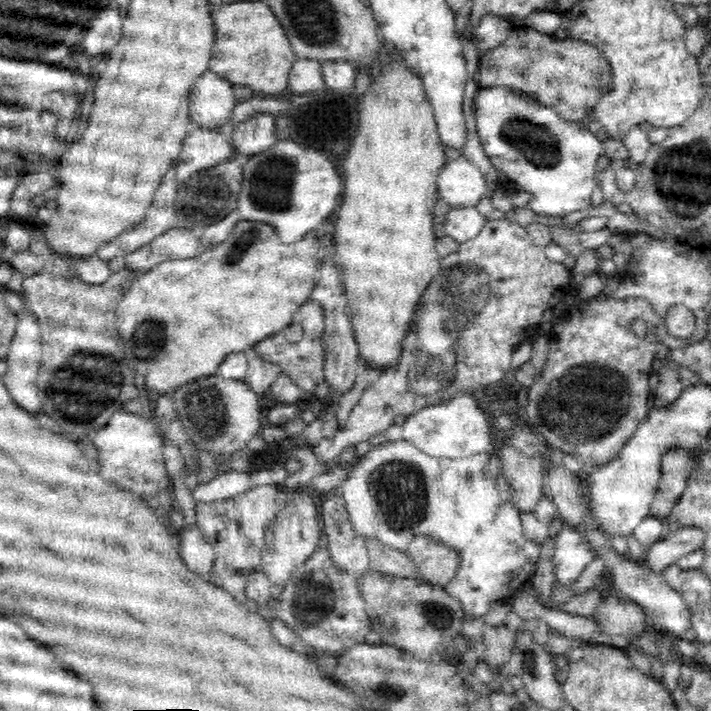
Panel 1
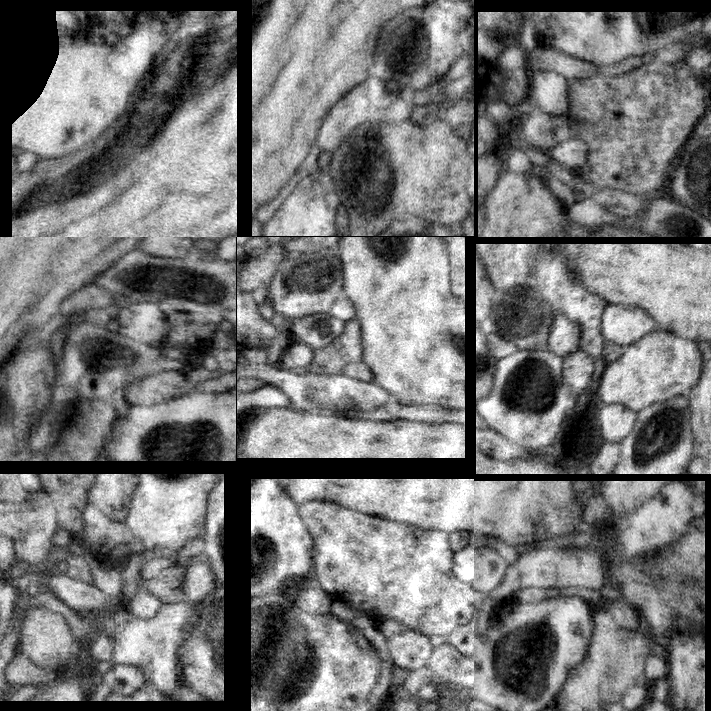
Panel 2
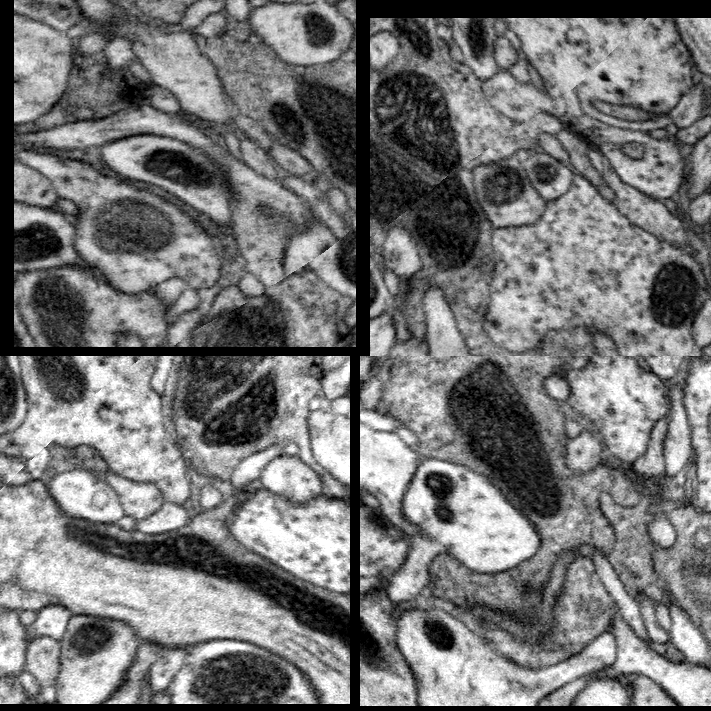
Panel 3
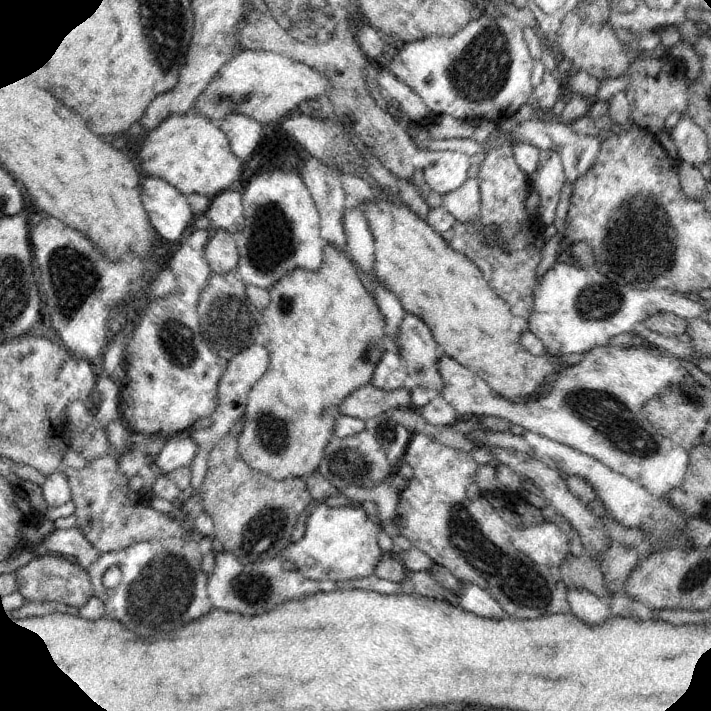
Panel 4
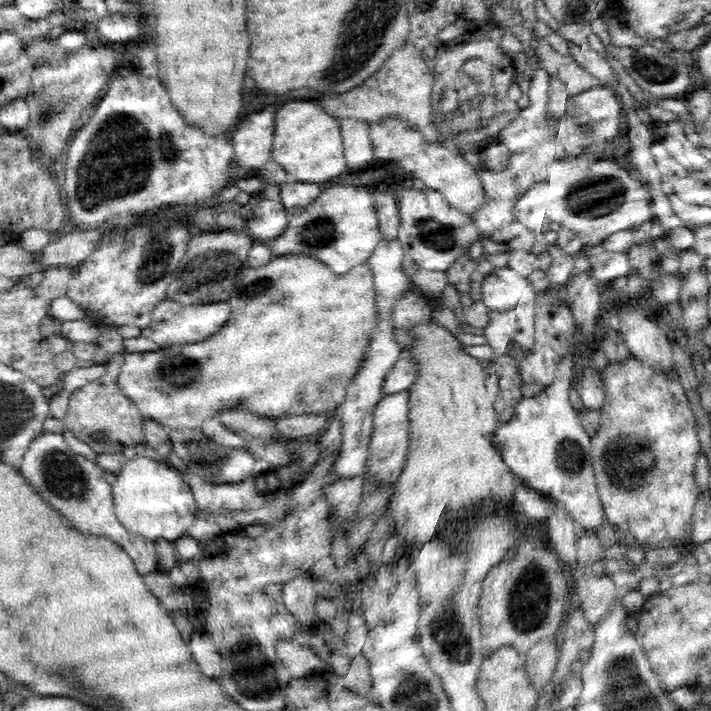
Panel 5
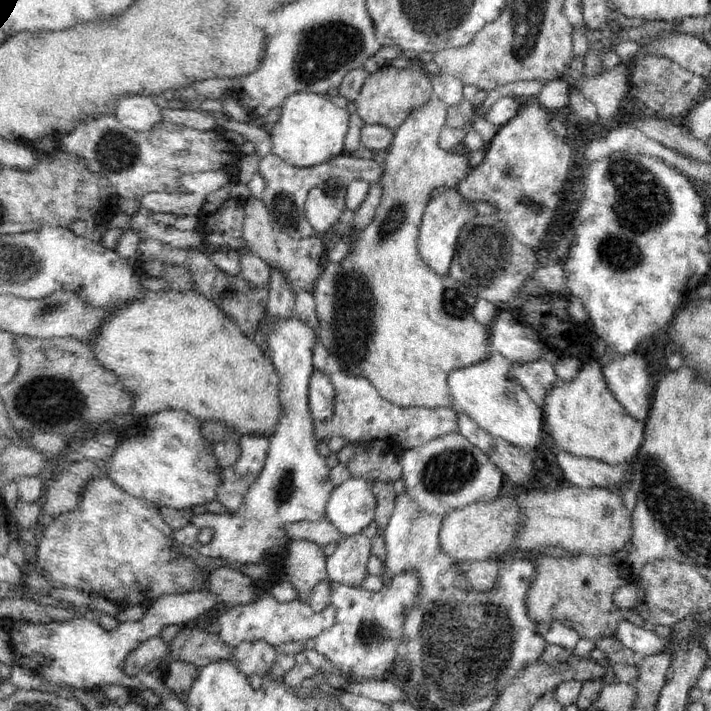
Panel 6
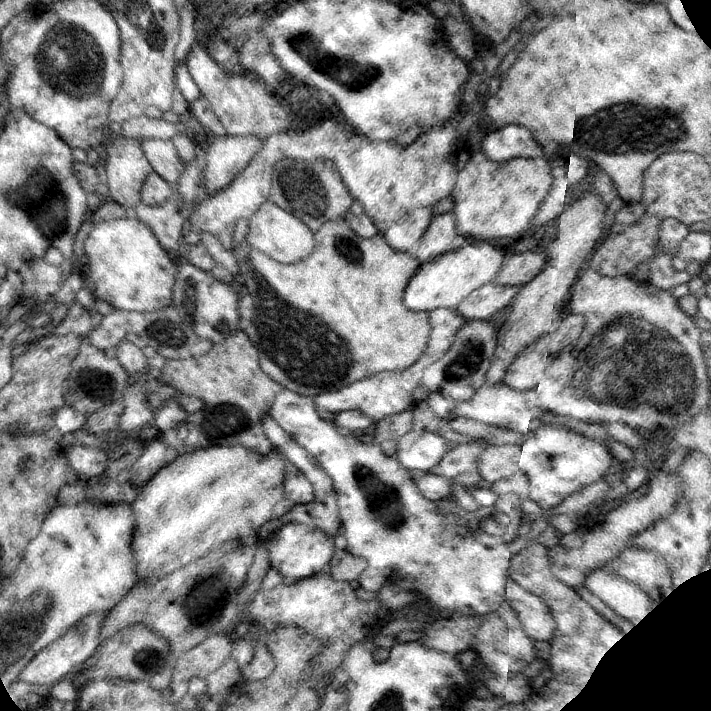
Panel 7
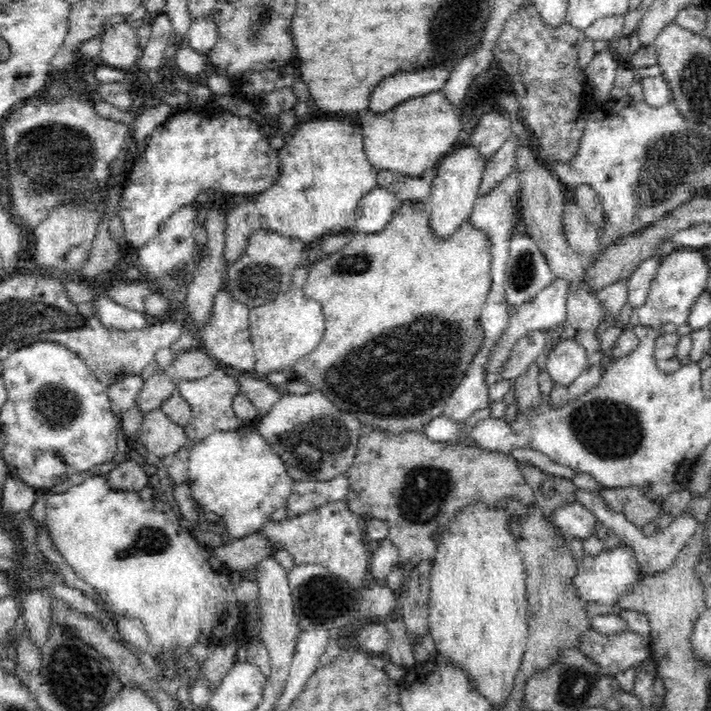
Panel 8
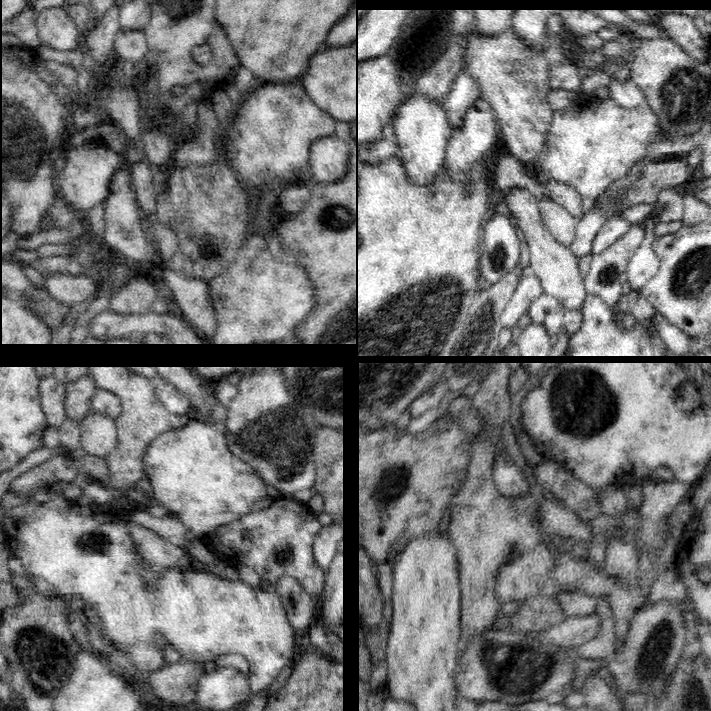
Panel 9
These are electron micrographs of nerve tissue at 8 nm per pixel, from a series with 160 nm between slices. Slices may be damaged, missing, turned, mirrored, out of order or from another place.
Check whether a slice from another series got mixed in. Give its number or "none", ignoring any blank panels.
3

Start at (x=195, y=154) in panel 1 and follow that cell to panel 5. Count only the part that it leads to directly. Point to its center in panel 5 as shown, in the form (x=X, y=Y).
(x=268, y=220)

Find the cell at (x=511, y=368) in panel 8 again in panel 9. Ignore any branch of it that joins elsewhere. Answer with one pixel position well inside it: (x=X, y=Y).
(x=528, y=290)

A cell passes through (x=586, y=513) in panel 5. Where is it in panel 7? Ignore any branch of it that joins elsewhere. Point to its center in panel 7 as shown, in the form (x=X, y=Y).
(x=300, y=551)

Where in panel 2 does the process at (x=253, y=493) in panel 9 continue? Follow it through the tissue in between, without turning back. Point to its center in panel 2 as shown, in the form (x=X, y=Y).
(x=305, y=222)

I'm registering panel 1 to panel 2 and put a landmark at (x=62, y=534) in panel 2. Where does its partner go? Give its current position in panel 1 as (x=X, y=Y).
(x=497, y=615)

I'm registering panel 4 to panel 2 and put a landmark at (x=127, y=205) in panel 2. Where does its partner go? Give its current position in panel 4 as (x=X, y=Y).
(x=482, y=673)

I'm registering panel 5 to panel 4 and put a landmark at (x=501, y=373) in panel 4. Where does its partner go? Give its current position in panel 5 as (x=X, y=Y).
(x=430, y=461)

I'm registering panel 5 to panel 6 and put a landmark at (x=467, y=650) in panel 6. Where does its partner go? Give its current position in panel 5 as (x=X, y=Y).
(x=569, y=126)

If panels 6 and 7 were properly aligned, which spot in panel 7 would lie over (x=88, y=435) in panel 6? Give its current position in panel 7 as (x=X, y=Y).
(x=249, y=589)

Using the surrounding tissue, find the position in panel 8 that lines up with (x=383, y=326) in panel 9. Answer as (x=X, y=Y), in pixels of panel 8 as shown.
(x=397, y=342)

